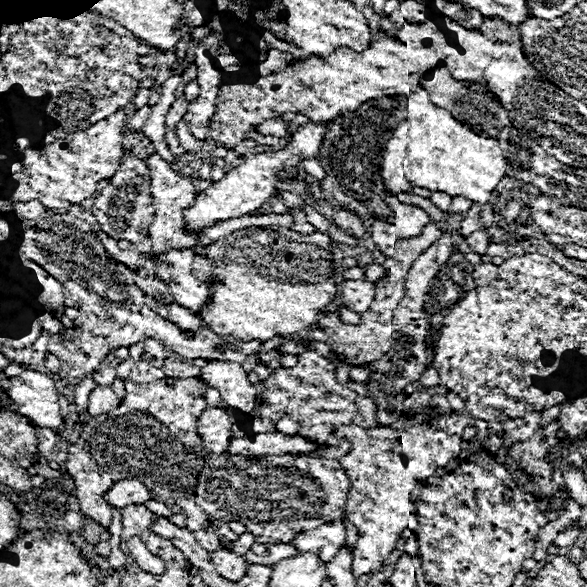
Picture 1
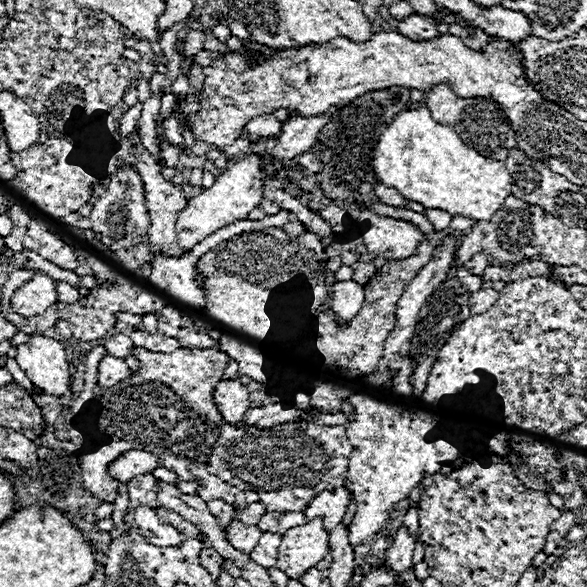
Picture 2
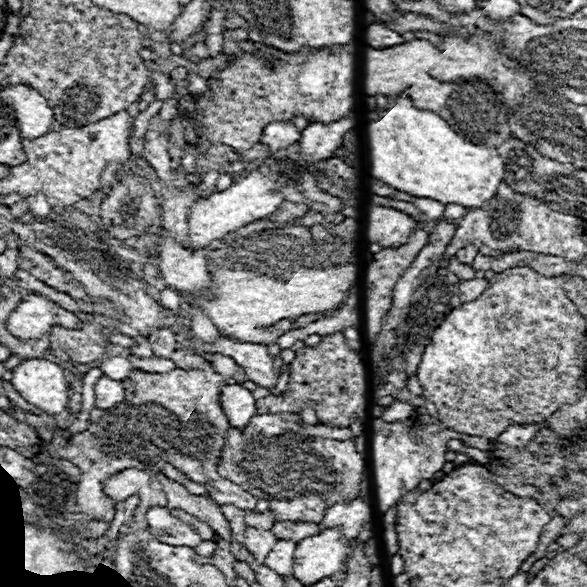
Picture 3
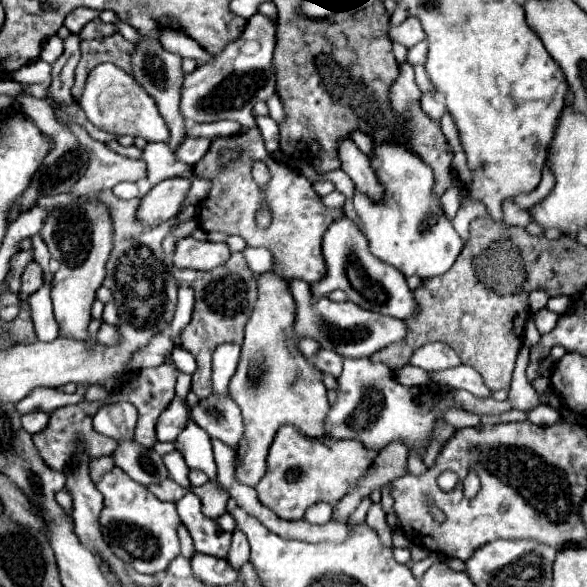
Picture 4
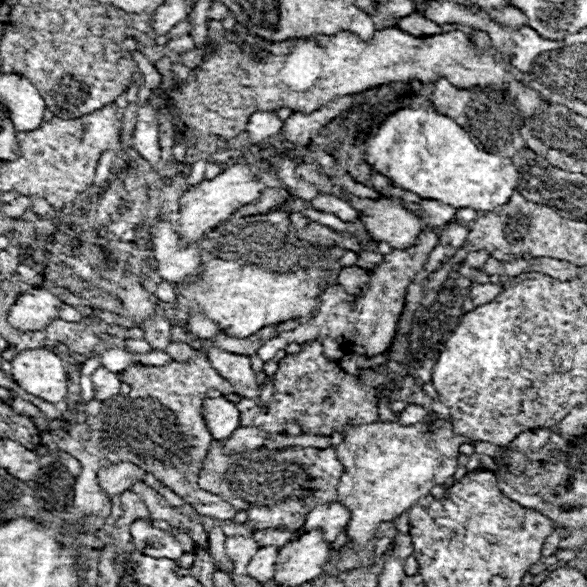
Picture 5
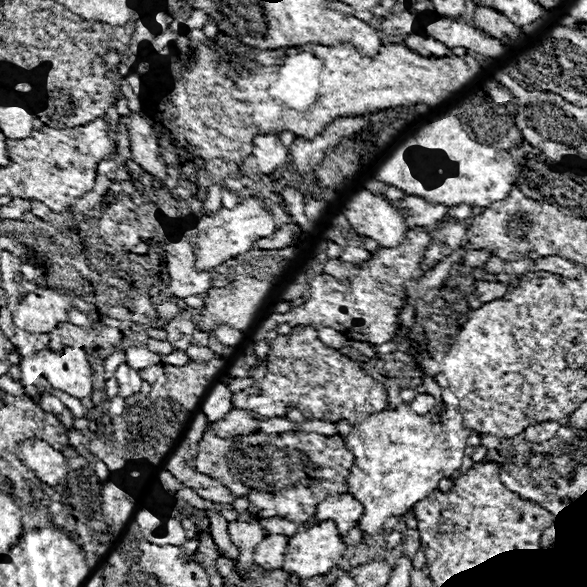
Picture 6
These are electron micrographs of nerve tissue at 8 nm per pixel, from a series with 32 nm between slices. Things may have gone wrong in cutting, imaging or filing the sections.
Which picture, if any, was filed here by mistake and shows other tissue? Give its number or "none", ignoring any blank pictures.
4

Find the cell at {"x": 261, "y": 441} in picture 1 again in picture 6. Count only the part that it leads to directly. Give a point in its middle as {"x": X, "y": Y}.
{"x": 238, "y": 422}

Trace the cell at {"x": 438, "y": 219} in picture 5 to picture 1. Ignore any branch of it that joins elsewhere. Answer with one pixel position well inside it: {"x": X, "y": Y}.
{"x": 441, "y": 199}

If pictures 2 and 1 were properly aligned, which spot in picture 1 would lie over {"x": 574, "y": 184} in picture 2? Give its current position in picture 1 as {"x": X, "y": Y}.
{"x": 567, "y": 164}

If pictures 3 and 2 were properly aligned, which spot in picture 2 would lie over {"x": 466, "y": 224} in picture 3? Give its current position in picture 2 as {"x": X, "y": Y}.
{"x": 475, "y": 235}

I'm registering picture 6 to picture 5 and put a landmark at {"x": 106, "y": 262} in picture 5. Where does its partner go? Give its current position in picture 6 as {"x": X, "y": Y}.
{"x": 114, "y": 270}

